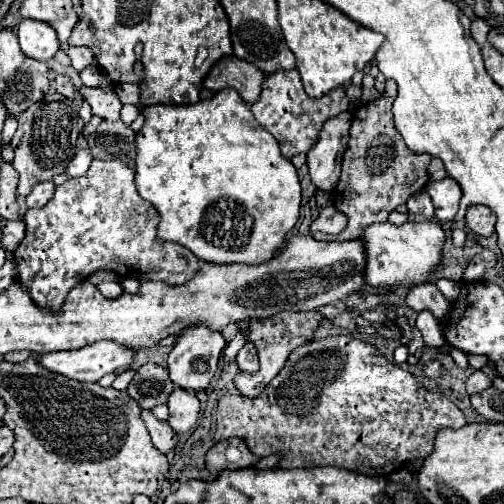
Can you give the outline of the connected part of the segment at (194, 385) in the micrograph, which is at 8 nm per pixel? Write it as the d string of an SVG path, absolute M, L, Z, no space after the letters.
M189 327L187 331L181 333L181 337L177 337L175 347L169 353L171 381L185 391L193 391L193 393L205 391L217 373L217 365L219 365L223 347L225 347L225 339L221 333L215 333L209 327Z

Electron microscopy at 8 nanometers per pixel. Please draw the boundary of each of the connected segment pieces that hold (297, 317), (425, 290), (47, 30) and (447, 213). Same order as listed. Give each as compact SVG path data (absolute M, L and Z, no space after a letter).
M281 311L279 315L267 317L267 319L253 319L249 325L249 341L257 347L257 355L259 355L259 371L257 373L245 373L245 371L237 371L233 385L237 387L237 391L245 397L259 397L261 391L271 383L271 379L281 371L283 363L287 361L287 355L297 349L299 345L307 343L313 339L313 333L317 329L321 321L321 313L317 311L309 311L309 313L295 313L295 311Z
M425 283L421 287L413 287L407 295L407 305L415 311L429 309L436 319L443 319L451 309L451 303L443 297L443 293L434 284Z
M23 19L17 27L21 51L37 61L49 61L59 51L59 39L55 29L43 21Z
M445 177L441 181L429 181L425 191L433 199L437 221L439 223L453 221L459 211L459 199L461 199L459 183L455 183L455 179L451 179L451 177Z

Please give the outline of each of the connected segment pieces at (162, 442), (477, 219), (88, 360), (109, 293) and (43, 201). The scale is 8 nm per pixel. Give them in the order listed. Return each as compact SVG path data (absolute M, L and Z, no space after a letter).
M141 411L143 415L143 421L147 423L147 429L151 433L151 439L153 439L153 445L161 451L161 453L169 453L171 449L177 447L179 443L179 437L177 433L169 427L169 423L161 423L151 411Z
M485 205L469 207L465 221L467 221L467 227L477 235L489 237L495 231L495 213Z
M99 341L75 351L57 351L43 357L37 357L43 367L61 373L75 381L99 381L103 375L127 367L133 363L135 349L115 343Z
M101 281L101 283L97 285L97 289L99 289L105 297L119 297L121 291L123 291L123 287L121 287L119 283L115 283L115 281Z
M45 181L45 183L35 185L33 191L25 199L27 207L43 207L43 205L47 205L51 201L51 197L53 197L53 191L55 191L53 181Z

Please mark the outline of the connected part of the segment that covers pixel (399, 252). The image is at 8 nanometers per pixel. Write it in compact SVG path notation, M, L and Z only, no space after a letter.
M407 221L403 225L373 223L361 233L365 245L365 283L375 287L403 287L411 283L423 283L433 267L441 263L441 249L445 233L437 221Z

